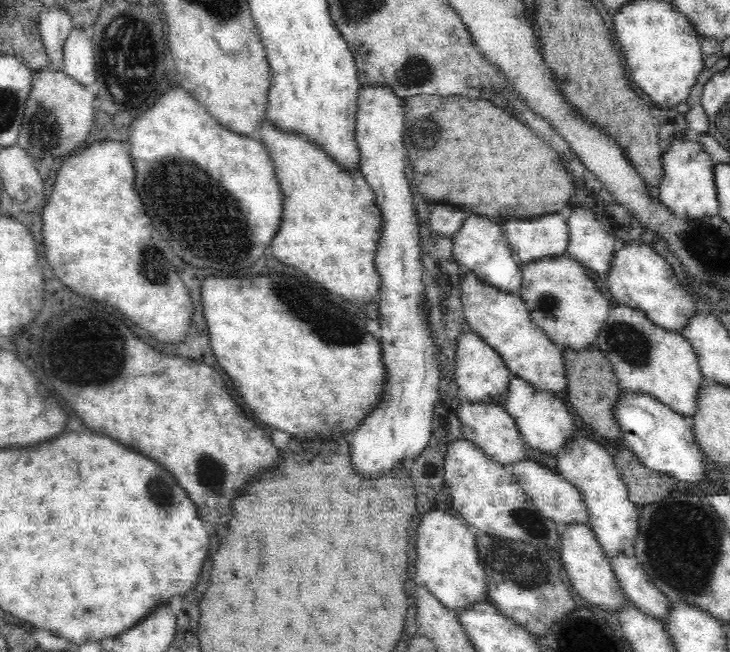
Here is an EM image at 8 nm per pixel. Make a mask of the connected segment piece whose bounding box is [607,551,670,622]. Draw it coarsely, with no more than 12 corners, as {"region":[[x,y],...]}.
{"region":[[622,551],[607,559],[626,599],[663,622],[670,601],[640,561]]}

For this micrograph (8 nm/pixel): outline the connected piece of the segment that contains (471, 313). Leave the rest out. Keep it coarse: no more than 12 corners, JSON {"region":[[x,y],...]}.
{"region":[[461,274],[465,324],[537,390],[566,390],[561,351],[517,294]]}

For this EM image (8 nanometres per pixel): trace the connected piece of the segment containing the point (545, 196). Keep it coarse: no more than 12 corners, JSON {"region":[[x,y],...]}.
{"region":[[406,97],[416,190],[492,222],[568,206],[558,154],[506,110]]}

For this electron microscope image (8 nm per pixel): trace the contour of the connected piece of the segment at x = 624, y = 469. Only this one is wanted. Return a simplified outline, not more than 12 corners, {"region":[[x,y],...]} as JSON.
{"region":[[630,448],[613,457],[634,504],[658,500],[674,488],[668,474],[644,467]]}

